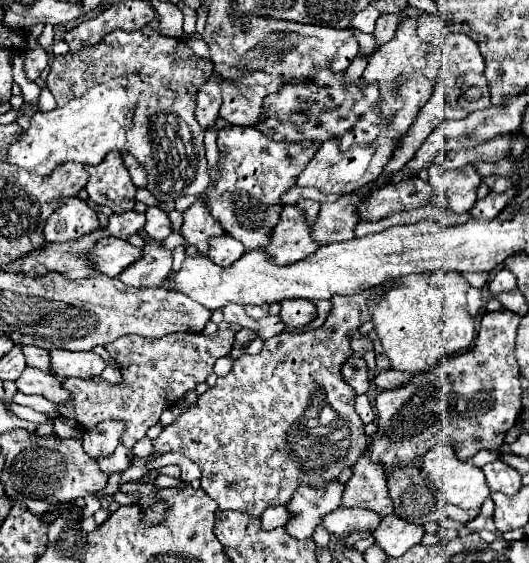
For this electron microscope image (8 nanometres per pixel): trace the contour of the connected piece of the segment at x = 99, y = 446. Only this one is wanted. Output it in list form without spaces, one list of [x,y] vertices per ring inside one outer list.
[[[117,420],[99,422],[93,430],[87,430],[83,434],[83,450],[91,458],[107,456],[117,448],[123,430],[125,430],[125,422],[117,422]]]

